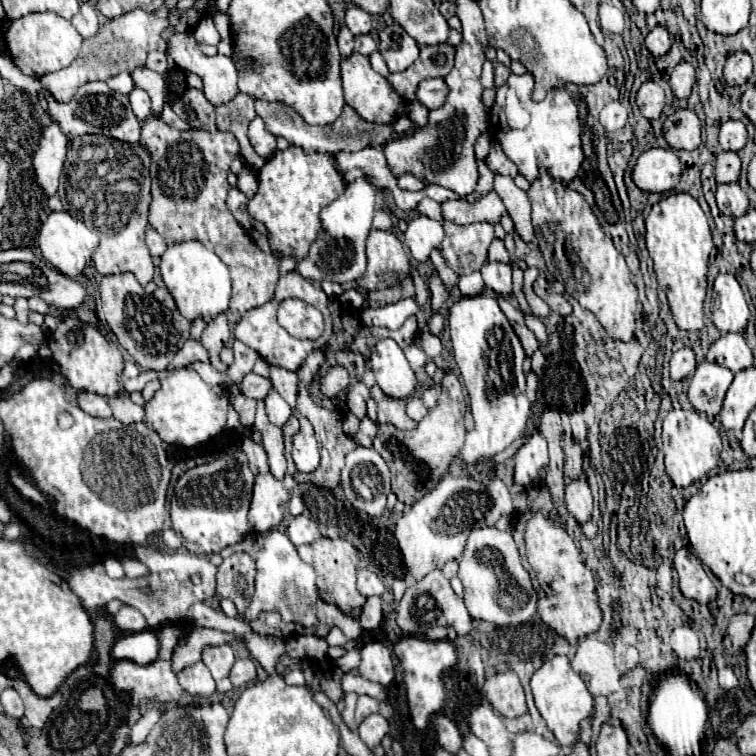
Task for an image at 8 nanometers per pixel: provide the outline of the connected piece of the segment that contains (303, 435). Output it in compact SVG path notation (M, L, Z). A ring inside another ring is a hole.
M294 411L294 415L300 419L300 431L294 435L294 449L292 449L292 457L294 463L298 467L298 471L302 473L312 473L318 463L320 463L320 449L314 437L314 429L310 425L308 419L304 419L298 411Z

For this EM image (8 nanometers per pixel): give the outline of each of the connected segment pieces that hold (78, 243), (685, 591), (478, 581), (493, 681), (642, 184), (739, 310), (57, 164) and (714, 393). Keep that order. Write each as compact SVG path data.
M66 211L50 213L48 219L42 223L40 233L38 233L38 247L42 251L42 257L48 263L52 263L56 269L60 269L60 273L64 273L64 275L68 275L72 279L82 275L84 267L92 259L92 253L94 253L96 245L98 245L96 233L92 229L88 229L82 221L72 219Z
M680 549L674 555L674 567L678 571L680 591L686 599L698 603L710 603L716 599L716 587L702 569L700 559L688 549Z
M496 527L474 529L460 557L458 577L464 585L466 609L474 619L484 619L502 627L526 623L536 615L538 595L530 583L528 571L522 567L512 533L500 531Z
M502 671L488 677L484 683L484 695L492 709L504 717L514 719L528 713L524 689L514 671Z
M648 149L632 169L632 181L646 193L672 191L680 181L680 161L672 149Z
M720 273L714 279L713 291L712 319L716 329L722 333L742 333L750 319L750 309L736 277Z
M52 123L42 133L40 145L32 155L36 181L48 197L52 197L58 191L58 181L64 167L66 151L68 151L68 137L60 133L60 127L56 123Z
M700 363L690 381L688 399L696 411L706 413L708 417L718 415L722 409L724 395L732 383L734 373L718 363Z

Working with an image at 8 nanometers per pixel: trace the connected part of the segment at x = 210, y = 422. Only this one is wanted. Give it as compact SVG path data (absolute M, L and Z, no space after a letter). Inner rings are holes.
M186 368L152 373L156 373L155 376L162 381L162 387L144 405L144 423L154 429L162 441L196 447L222 431L228 411L228 393L224 389L210 387L200 379L198 373L186 373Z

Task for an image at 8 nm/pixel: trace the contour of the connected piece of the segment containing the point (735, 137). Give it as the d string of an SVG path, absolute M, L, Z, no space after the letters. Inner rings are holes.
M726 121L720 127L720 147L724 151L740 151L746 145L746 127L742 121Z

